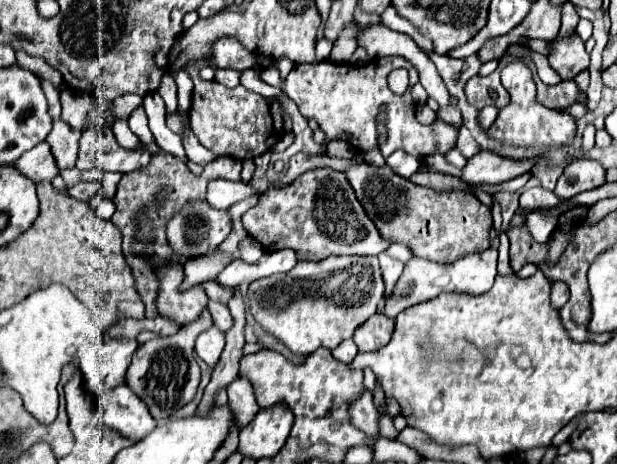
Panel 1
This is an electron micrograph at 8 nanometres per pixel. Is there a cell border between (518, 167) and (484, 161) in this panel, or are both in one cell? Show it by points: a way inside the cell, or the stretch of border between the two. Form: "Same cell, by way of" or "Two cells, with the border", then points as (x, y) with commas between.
Same cell, by way of (494, 174)

